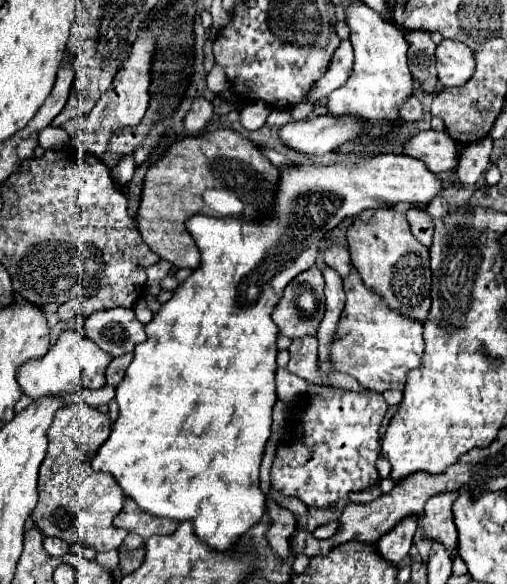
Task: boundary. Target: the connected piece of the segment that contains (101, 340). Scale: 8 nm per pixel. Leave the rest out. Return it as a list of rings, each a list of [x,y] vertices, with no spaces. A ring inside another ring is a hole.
[[[124,307],[92,313],[86,317],[80,335],[100,345],[100,349],[112,357],[130,353],[146,339],[144,325],[136,319],[132,309]]]

